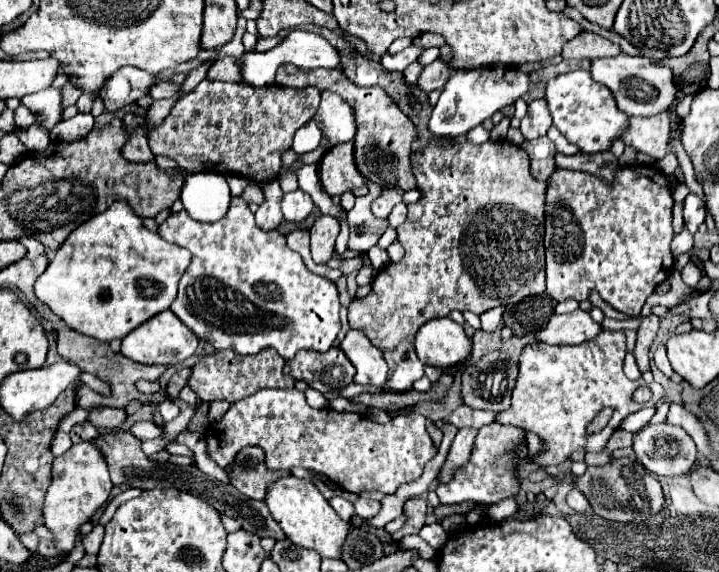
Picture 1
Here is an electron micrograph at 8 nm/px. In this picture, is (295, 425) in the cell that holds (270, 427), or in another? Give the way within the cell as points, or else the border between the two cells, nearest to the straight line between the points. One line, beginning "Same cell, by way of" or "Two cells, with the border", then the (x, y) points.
Same cell, by way of (273, 431)

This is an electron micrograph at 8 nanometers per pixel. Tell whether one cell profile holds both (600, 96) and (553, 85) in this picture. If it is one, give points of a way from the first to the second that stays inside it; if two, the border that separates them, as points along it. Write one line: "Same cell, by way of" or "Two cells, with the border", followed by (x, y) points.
Same cell, by way of (578, 91)

